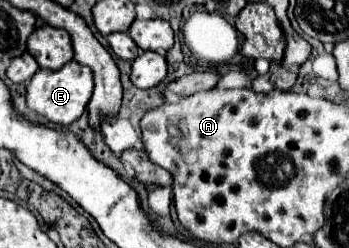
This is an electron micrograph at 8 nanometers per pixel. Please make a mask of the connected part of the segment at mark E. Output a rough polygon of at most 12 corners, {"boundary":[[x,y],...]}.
{"boundary":[[77,61],[39,69],[27,107],[67,127],[93,95],[93,71]]}

